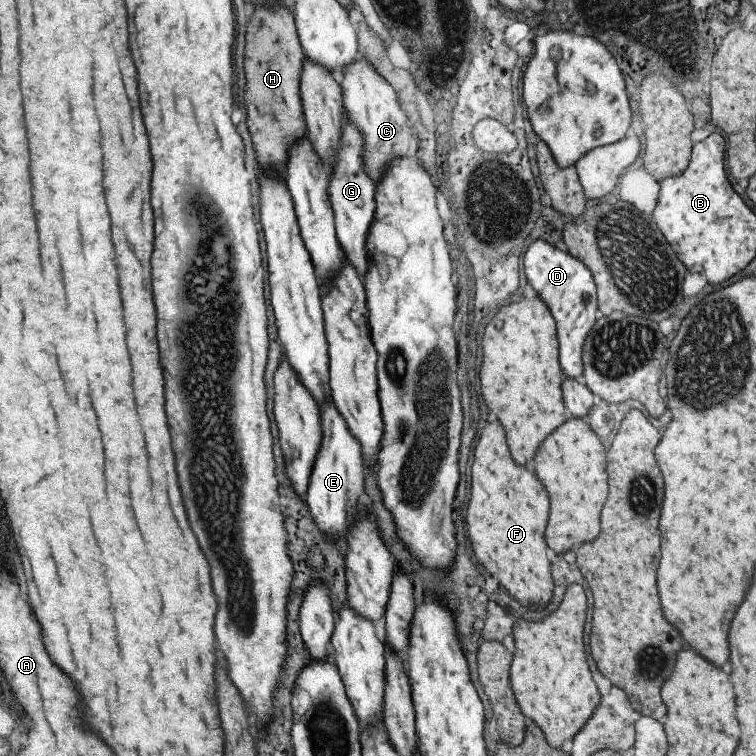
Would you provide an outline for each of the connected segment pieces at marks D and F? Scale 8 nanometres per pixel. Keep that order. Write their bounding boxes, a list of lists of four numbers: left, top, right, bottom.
[[523,240,595,378],[465,422,553,608]]

